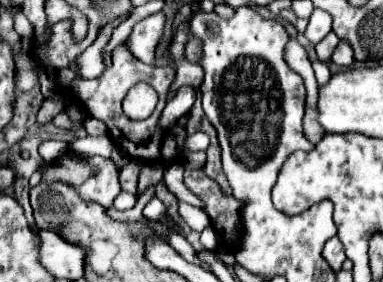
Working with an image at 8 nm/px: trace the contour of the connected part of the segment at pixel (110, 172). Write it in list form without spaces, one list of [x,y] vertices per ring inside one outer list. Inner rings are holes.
[[[86,157],[86,159],[88,163],[96,163],[96,167],[100,167],[100,175],[92,175],[92,179],[88,179],[78,189],[78,195],[80,199],[86,199],[102,205],[104,209],[110,209],[116,195],[122,191],[118,183],[118,171],[110,159],[102,159],[102,157]]]

